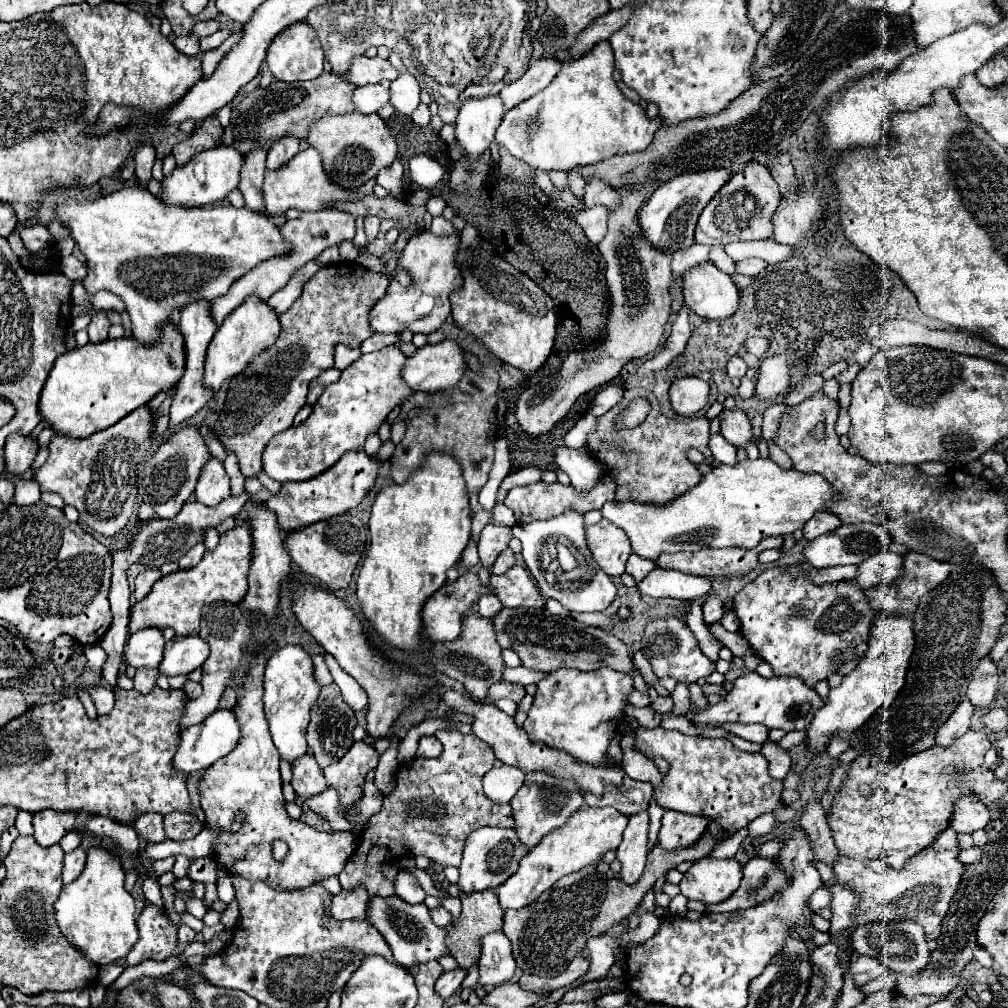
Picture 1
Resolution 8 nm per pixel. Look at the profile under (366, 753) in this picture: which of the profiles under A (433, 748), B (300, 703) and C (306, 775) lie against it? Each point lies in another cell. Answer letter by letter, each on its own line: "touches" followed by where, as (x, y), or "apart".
A: apart
B: apart
C: touches (324, 778)

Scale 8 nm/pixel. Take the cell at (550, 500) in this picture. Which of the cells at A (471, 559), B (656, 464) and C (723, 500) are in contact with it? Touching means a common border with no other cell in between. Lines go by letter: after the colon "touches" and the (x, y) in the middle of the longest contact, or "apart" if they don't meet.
A: apart
B: touches (615, 484)
C: touches (606, 502)

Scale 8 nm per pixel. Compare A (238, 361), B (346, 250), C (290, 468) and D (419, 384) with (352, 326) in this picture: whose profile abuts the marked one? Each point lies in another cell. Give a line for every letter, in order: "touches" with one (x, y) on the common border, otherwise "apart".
A: touches (263, 349)
B: touches (347, 261)
C: touches (268, 442)
D: apart

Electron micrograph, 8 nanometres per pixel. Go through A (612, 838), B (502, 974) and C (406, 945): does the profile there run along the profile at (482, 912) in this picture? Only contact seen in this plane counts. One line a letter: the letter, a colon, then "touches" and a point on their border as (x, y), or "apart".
A: touches (498, 901)
B: touches (481, 941)
C: touches (445, 943)

